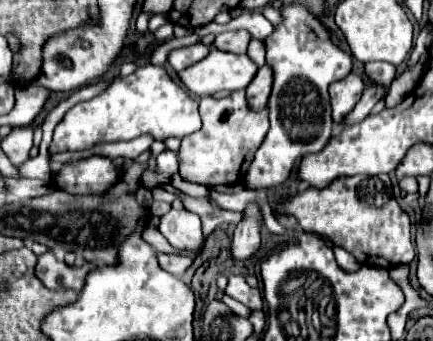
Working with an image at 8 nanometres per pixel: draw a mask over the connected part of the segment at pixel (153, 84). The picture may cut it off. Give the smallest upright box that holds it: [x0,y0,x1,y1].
[49,65,201,151]

